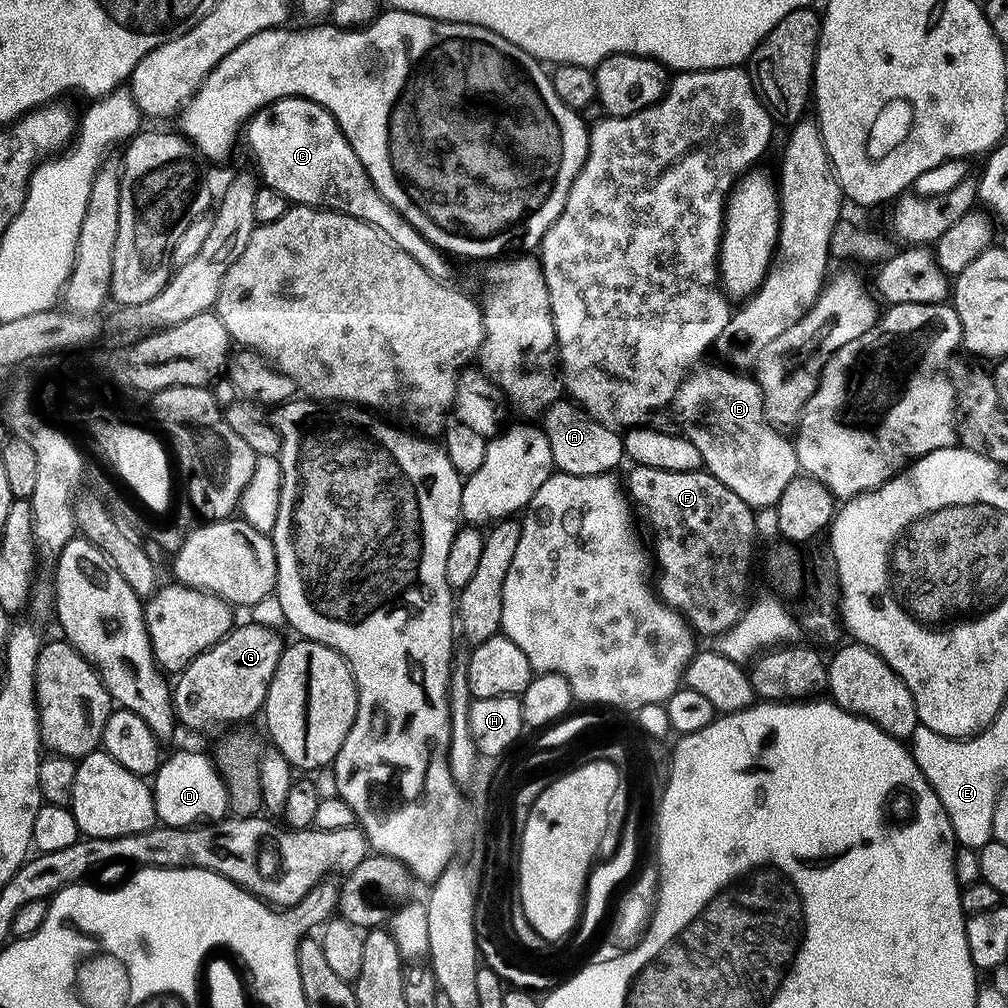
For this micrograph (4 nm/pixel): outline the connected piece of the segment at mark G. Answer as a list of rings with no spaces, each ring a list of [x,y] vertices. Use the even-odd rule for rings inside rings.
[[[255,622],[237,623],[214,646],[207,648],[198,658],[184,667],[175,677],[172,688],[172,706],[181,725],[196,732],[208,732],[211,728],[223,729],[248,722],[252,715],[264,707],[274,670],[286,647],[286,640],[275,627]],[[224,724],[224,725],[223,725]]]

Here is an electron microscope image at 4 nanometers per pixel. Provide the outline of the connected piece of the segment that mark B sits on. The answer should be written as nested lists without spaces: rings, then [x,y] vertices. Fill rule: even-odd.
[[[728,368],[693,371],[680,385],[680,412],[685,422],[692,424],[686,429],[686,435],[698,446],[700,463],[711,476],[730,486],[730,490],[754,510],[768,510],[776,505],[782,498],[782,490],[798,475],[796,445],[768,425],[764,417],[764,396],[748,377],[751,375]]]

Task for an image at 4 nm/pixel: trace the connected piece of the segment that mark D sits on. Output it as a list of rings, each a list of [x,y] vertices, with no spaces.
[[[176,752],[169,760],[167,757],[156,769],[151,789],[152,797],[156,799],[156,819],[161,825],[191,828],[229,815],[226,786],[216,773],[215,763],[200,752]]]

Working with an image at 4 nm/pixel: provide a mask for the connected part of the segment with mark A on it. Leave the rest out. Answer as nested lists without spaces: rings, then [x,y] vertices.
[[[561,398],[550,405],[542,420],[555,471],[575,476],[603,476],[616,470],[612,468],[625,459],[621,433],[616,433],[617,429],[611,423],[571,399]]]

